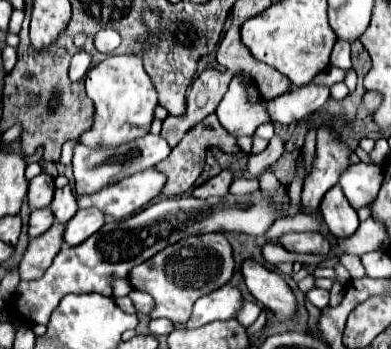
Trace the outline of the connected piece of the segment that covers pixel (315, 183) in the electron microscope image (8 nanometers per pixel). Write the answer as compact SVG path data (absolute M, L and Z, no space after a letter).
M320 129L316 137L316 173L304 183L302 203L316 209L324 193L338 183L340 173L348 165L348 149L328 129Z

